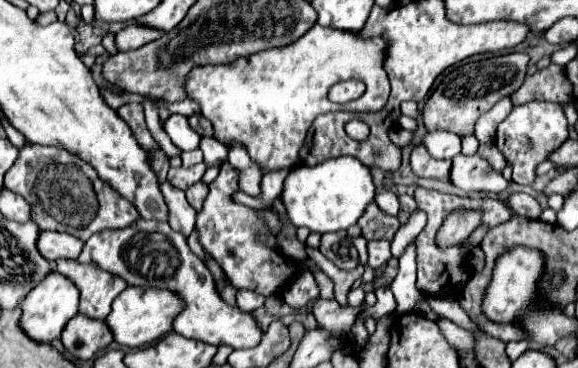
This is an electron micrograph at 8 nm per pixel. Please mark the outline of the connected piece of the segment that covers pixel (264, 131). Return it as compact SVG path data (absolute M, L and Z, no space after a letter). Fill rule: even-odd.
M315 25L305 37L299 39L299 43L293 43L289 47L261 51L249 59L237 59L237 63L231 63L231 65L195 67L187 75L187 95L201 105L201 113L213 123L215 137L221 143L229 143L229 141L243 143L251 159L259 163L265 173L273 169L293 169L301 161L299 151L317 115L323 115L329 111L367 111L369 113L385 107L389 99L389 79L383 69L387 47L389 43L383 37L363 39L359 37L359 33L353 33L353 31L333 31L329 27ZM347 79L363 79L367 87L363 97L359 97L357 101L351 101L351 105L331 103L327 97L329 85L335 85L337 81L347 81Z

